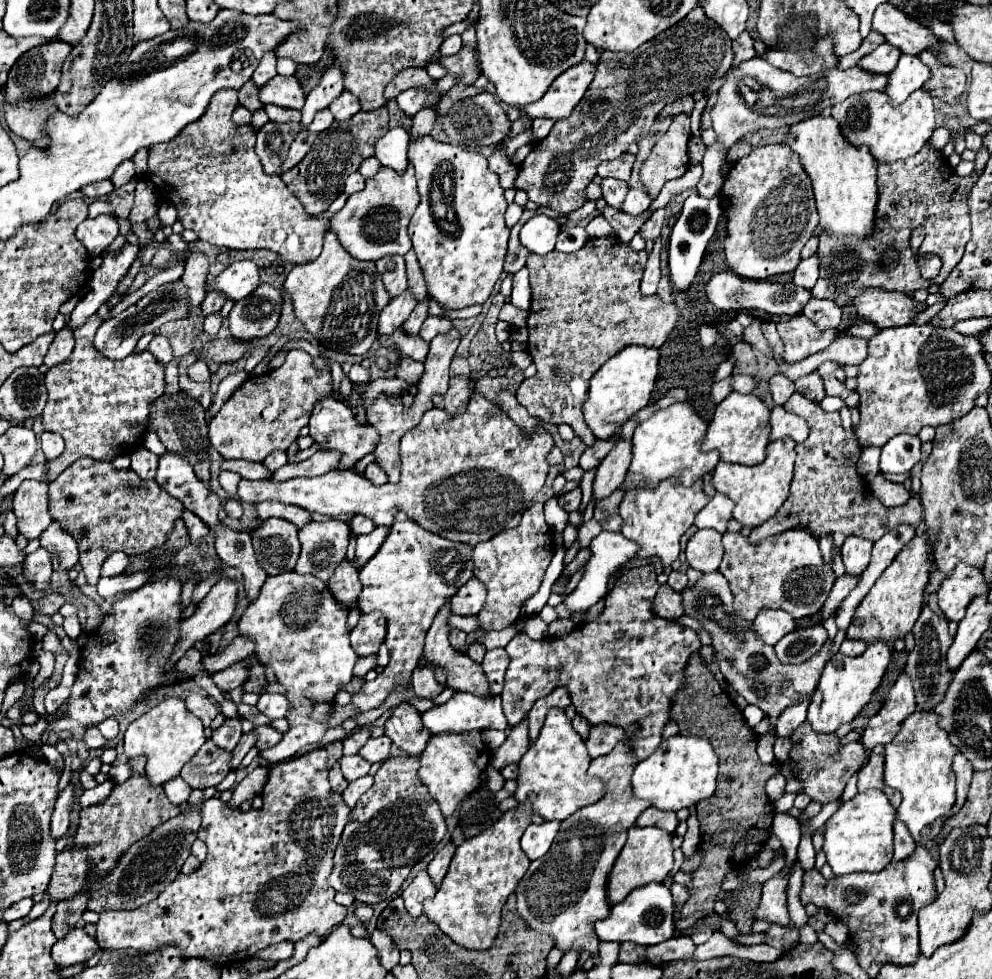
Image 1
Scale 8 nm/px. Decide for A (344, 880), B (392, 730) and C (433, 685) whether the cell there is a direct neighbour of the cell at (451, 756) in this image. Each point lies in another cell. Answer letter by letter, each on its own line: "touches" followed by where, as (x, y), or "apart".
A: touches (428, 789)
B: touches (426, 745)
C: apart

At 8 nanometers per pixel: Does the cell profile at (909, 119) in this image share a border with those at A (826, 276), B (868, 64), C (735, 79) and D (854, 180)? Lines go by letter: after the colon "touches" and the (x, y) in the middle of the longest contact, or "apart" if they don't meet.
A: touches (903, 159)
B: apart
C: touches (859, 93)
D: touches (850, 141)

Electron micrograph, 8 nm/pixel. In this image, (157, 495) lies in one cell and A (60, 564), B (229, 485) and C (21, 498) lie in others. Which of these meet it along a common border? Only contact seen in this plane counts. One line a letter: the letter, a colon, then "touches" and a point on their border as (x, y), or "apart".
A: touches (71, 537)
B: apart
C: touches (47, 503)

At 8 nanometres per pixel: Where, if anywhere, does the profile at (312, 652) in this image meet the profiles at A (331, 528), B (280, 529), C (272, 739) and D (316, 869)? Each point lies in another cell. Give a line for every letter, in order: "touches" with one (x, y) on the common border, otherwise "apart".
A: touches (311, 575)
B: touches (281, 573)
C: touches (273, 745)
D: touches (282, 761)

